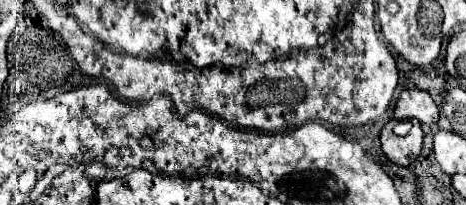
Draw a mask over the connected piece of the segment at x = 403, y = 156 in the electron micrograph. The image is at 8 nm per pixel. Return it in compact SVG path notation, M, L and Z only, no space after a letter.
M391 119L383 129L381 129L381 149L383 153L397 165L411 165L419 153L421 153L421 145L423 145L423 131L419 121L413 121L413 129L409 131L409 135L405 137L397 137L393 133L393 125L397 121Z

